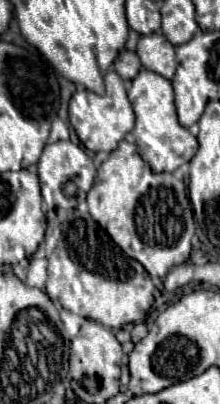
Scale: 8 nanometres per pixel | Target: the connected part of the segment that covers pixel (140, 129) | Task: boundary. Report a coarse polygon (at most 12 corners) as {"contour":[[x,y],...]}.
{"contour":[[142,68],[132,136],[154,172],[190,162],[198,140],[176,118],[170,80]]}

